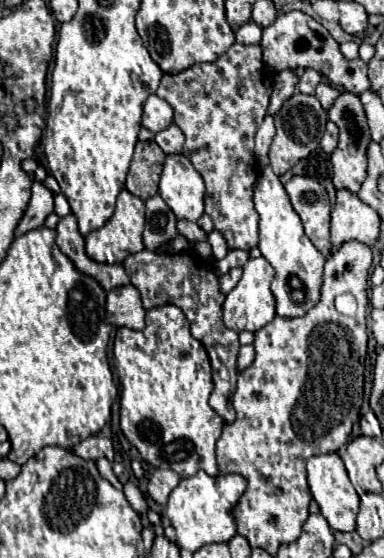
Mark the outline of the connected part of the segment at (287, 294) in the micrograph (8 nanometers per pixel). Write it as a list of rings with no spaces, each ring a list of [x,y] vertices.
[[[264,167],[258,174],[254,187],[254,207],[260,215],[260,243],[262,257],[274,267],[272,293],[276,297],[276,315],[280,317],[302,317],[320,299],[322,269],[326,257],[306,237],[302,221],[288,201],[288,193],[280,183],[272,167]]]

